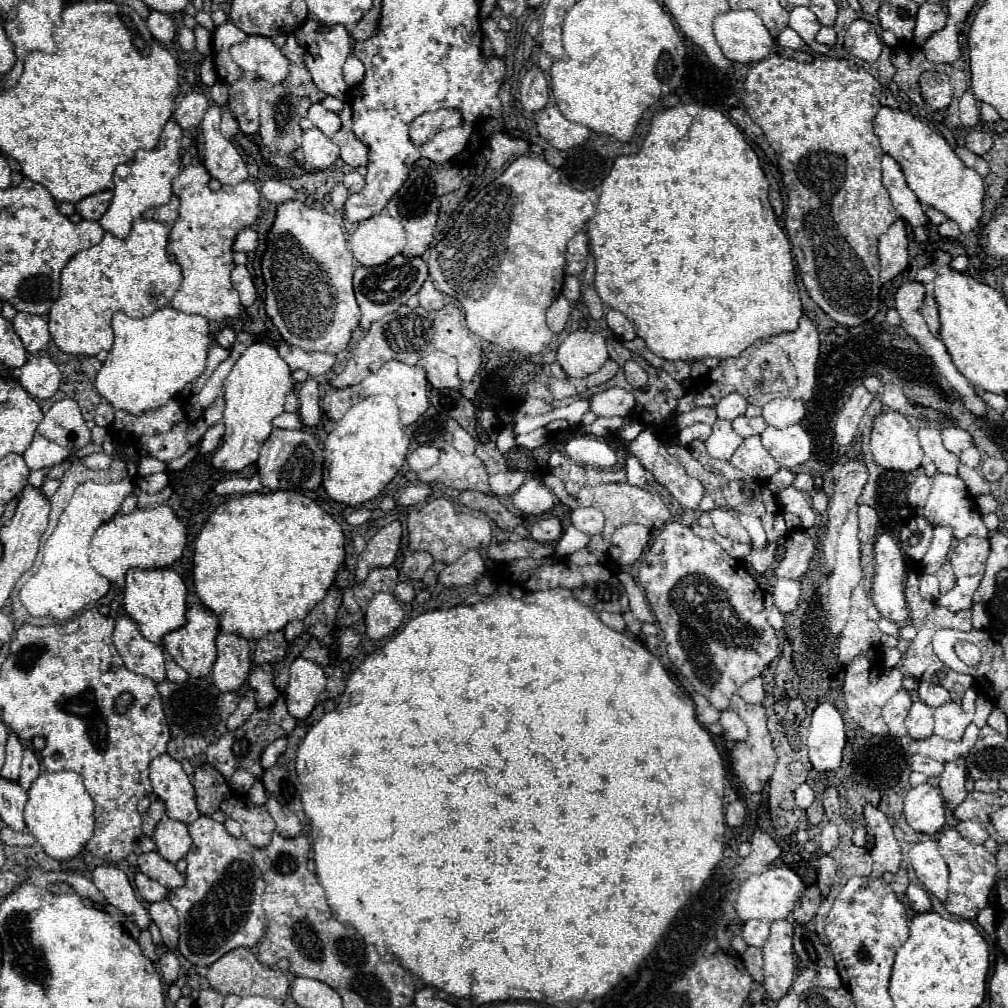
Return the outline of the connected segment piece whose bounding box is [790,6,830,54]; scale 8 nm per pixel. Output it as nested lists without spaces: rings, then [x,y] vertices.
[[[796,6],[790,12],[790,28],[796,30],[807,46],[816,54],[827,54],[830,47],[816,42],[816,34],[822,28],[816,14],[806,6]]]

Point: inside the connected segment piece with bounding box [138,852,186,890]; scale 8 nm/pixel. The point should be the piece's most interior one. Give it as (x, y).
(156, 867)

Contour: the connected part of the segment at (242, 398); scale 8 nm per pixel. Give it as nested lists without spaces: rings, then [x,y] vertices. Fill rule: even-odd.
[[[268,342],[252,344],[240,360],[234,364],[226,378],[226,408],[222,422],[226,424],[224,438],[212,454],[212,466],[222,472],[240,472],[250,464],[256,464],[260,446],[268,440],[274,424],[272,420],[284,412],[284,400],[292,390],[294,380],[286,362],[280,358],[278,350]]]

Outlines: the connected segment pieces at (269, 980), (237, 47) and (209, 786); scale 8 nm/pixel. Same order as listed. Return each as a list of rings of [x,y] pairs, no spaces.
[[[236,948],[236,950],[232,950],[232,952],[228,952],[228,954],[224,954],[218,962],[214,962],[210,968],[208,968],[208,974],[206,974],[206,980],[208,980],[208,984],[210,984],[210,988],[212,990],[218,990],[218,992],[222,992],[222,994],[238,994],[238,992],[246,992],[246,990],[250,990],[252,986],[254,986],[254,992],[264,992],[266,988],[268,988],[268,994],[272,996],[278,996],[278,994],[284,994],[284,998],[286,998],[286,994],[288,994],[288,988],[290,988],[290,978],[288,978],[288,974],[284,972],[282,974],[282,970],[278,970],[278,968],[268,968],[268,966],[264,966],[248,948]]]
[[[248,36],[230,48],[232,60],[248,80],[266,78],[280,82],[288,74],[288,60],[268,36]]]
[[[202,764],[194,770],[192,786],[196,792],[196,804],[200,814],[210,816],[218,810],[218,804],[224,796],[230,794],[230,788],[226,784],[226,776],[212,764]]]

